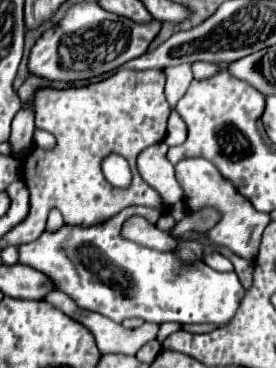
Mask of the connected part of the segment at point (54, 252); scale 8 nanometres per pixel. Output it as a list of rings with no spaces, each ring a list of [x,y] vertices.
[[[130,206],[98,226],[62,226],[54,234],[44,232],[36,242],[20,246],[18,262],[50,276],[54,288],[68,294],[82,310],[98,312],[114,322],[142,318],[154,324],[228,324],[244,296],[236,272],[216,272],[204,262],[184,266],[176,252],[158,252],[122,238],[122,224],[130,216],[142,216],[156,224],[160,212]]]

